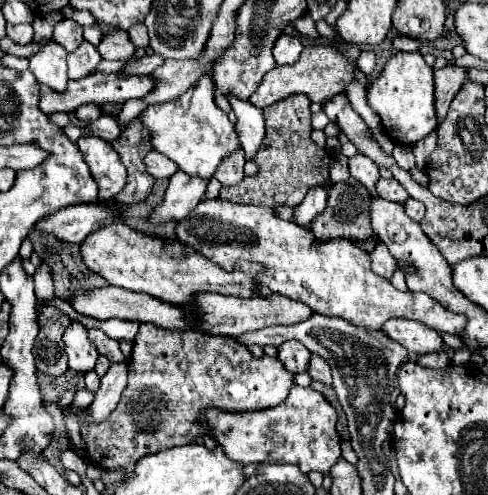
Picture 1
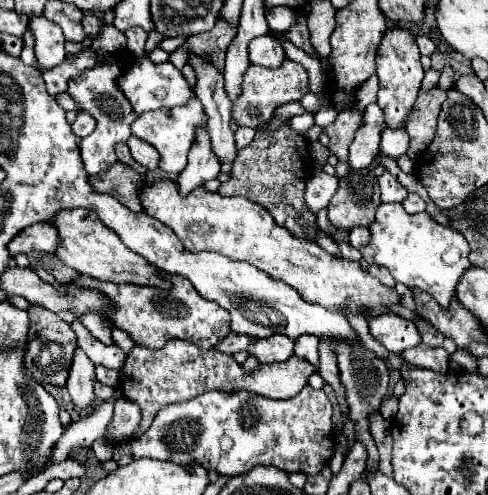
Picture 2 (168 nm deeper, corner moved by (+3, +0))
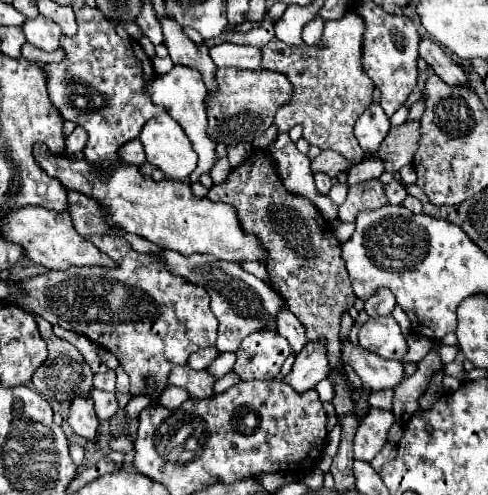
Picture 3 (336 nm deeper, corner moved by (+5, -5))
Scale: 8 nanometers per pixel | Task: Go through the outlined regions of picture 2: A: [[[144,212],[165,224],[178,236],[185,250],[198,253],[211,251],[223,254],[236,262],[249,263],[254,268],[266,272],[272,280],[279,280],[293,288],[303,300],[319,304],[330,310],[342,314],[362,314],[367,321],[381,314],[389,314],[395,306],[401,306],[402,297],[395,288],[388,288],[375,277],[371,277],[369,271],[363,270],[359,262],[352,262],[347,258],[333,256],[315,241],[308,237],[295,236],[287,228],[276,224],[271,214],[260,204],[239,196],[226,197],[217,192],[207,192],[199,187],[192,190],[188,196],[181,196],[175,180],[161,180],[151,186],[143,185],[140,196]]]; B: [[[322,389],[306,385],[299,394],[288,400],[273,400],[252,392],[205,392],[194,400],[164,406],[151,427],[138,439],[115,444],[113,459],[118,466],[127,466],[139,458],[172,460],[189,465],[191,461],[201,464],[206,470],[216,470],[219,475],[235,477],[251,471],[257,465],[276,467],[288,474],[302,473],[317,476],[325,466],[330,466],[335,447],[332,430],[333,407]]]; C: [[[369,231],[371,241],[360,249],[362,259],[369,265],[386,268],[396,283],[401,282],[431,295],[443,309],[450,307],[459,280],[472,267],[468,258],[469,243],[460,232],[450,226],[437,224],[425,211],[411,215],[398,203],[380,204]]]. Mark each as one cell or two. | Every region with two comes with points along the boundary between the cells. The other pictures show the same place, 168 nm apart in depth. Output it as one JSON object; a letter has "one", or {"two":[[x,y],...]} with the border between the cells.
{"A":"one","B":"one","C":"one"}

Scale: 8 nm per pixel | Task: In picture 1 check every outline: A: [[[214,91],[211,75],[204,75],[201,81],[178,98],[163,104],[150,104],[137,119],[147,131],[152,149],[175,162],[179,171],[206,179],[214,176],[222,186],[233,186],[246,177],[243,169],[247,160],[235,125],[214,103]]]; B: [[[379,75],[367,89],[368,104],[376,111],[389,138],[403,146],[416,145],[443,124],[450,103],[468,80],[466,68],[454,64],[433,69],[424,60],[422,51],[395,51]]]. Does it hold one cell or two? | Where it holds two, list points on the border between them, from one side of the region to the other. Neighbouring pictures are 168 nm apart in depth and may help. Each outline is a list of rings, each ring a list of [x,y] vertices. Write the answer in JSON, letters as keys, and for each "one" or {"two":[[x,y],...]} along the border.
{"A":{"two":[[240,147],[238,146],[219,162],[213,175]]},"B":{"two":[[433,69],[434,111],[438,125]]}}

